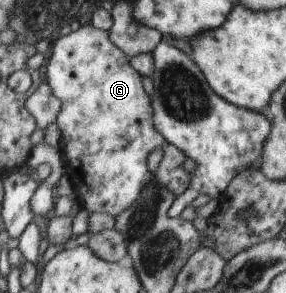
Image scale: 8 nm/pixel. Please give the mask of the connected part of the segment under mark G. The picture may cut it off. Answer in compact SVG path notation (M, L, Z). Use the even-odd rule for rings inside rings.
M90 22L68 35L54 38L45 73L51 91L62 101L62 109L56 122L62 135L58 148L65 159L74 191L82 207L90 214L108 213L115 218L139 201L143 195L143 187L147 187L151 181L157 181L163 189L169 189L176 198L191 187L191 172L184 168L186 153L171 145L159 131L155 131L153 107L143 89L141 74L134 67L129 69L127 54L109 39L107 31ZM155 149L163 151L163 159L157 171L152 173L147 168L147 159Z

